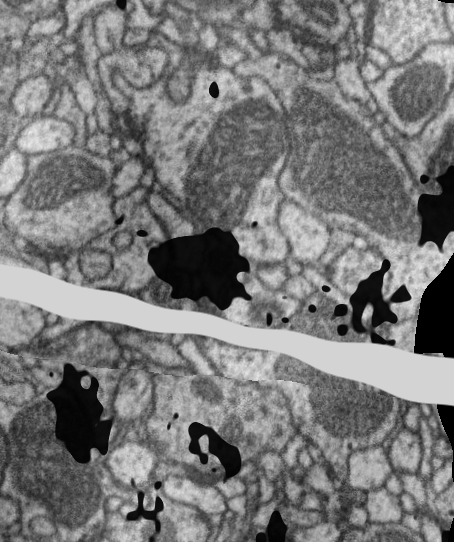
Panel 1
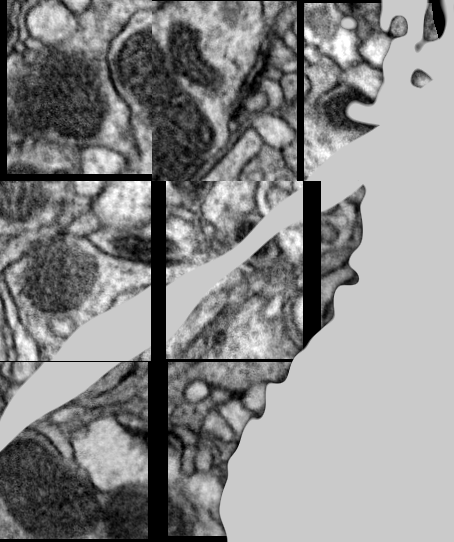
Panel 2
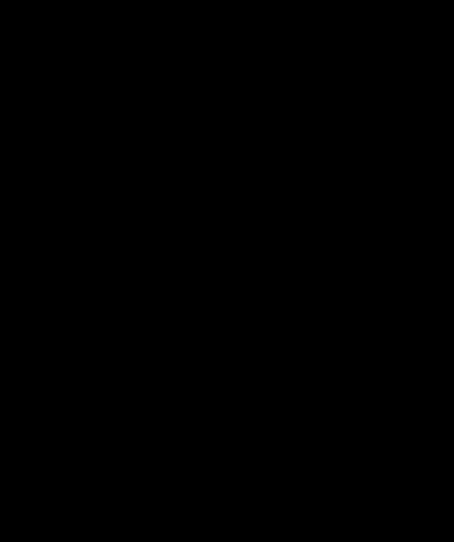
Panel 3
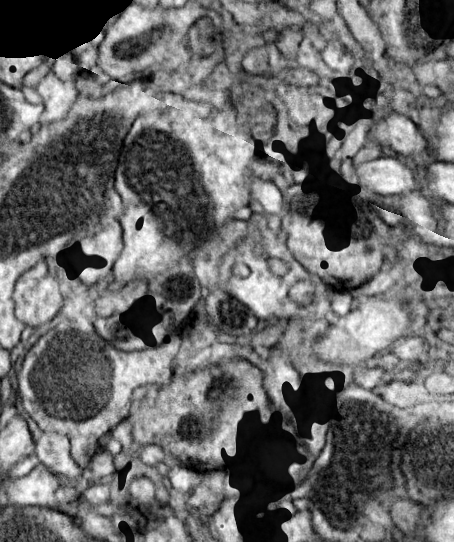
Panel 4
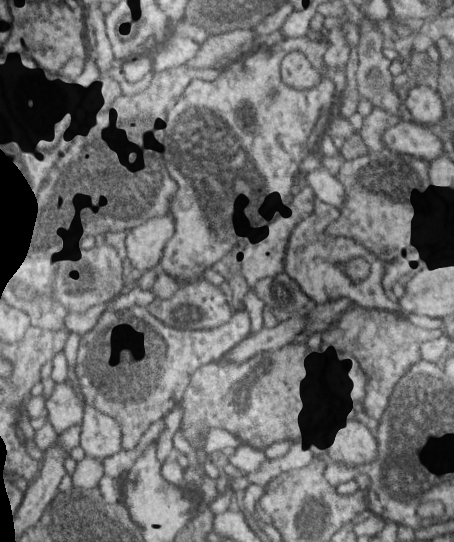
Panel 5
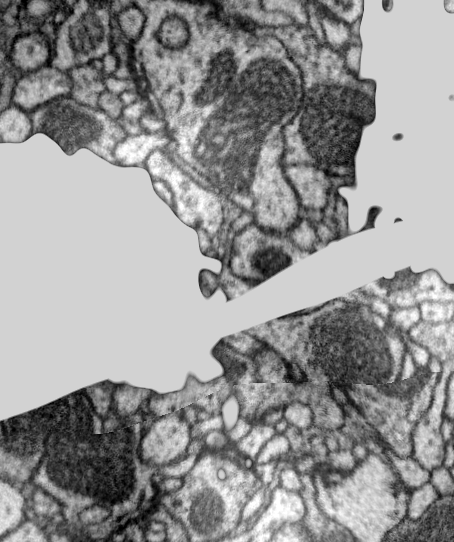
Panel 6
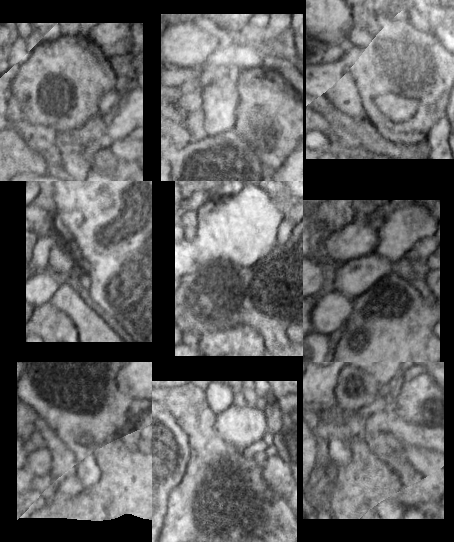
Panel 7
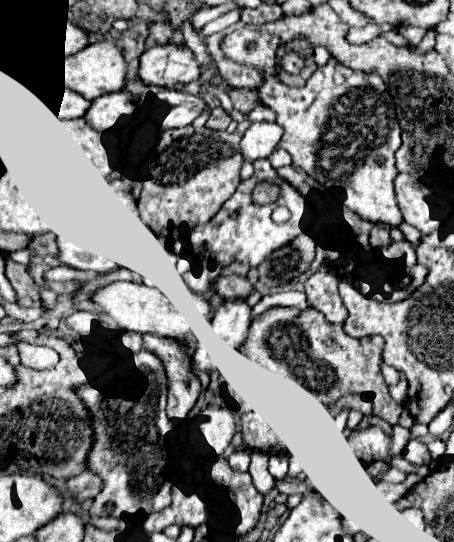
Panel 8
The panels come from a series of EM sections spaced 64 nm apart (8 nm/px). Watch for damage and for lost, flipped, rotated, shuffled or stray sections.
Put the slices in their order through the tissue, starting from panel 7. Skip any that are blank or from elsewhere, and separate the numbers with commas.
7, 2, 6, 5, 1, 4, 8

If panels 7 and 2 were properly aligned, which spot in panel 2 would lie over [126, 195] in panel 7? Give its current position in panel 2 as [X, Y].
[194, 36]

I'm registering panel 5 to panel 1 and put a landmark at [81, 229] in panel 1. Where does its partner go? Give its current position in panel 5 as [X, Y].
[367, 234]

